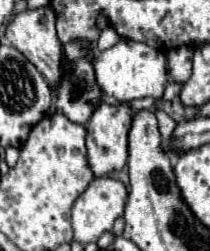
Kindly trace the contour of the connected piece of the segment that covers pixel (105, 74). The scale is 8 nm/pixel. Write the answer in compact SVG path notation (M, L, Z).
M121 40L119 44L107 48L105 52L99 52L99 56L93 58L93 70L95 70L95 80L103 90L103 94L109 100L117 102L129 102L145 96L161 98L169 80L165 54L161 50L149 48L147 44L133 40Z

